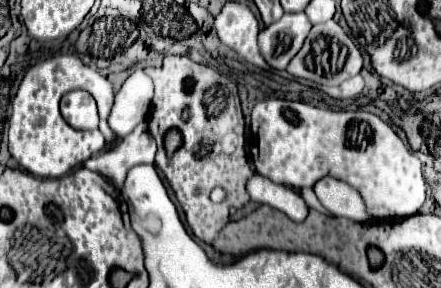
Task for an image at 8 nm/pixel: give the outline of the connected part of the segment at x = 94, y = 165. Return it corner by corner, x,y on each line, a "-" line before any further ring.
140,123
114,149
84,161
84,167
100,173
116,189
122,189
124,175
128,173
128,169
138,163
154,163
154,155
156,155
156,141
148,133
146,123

